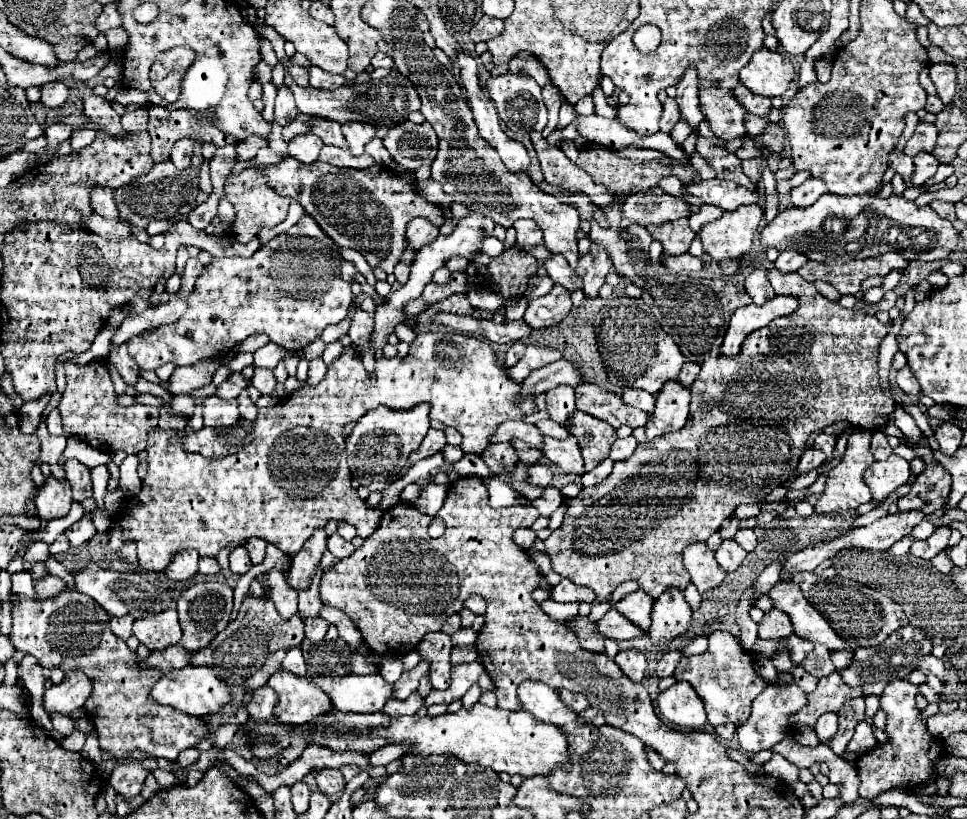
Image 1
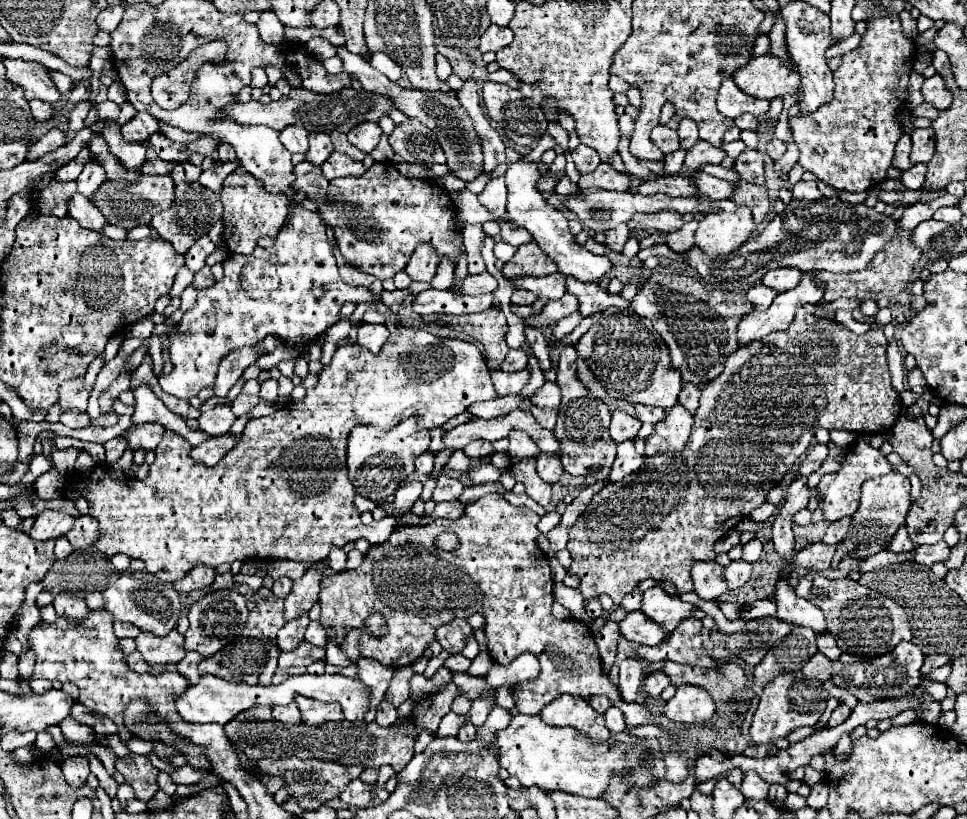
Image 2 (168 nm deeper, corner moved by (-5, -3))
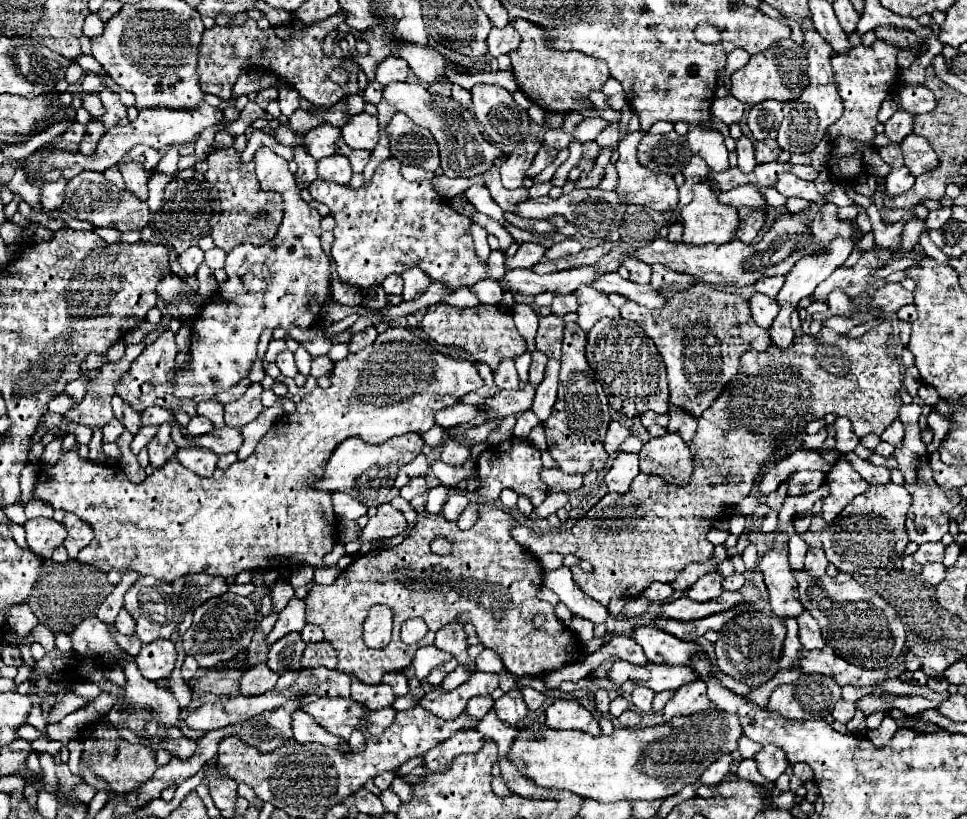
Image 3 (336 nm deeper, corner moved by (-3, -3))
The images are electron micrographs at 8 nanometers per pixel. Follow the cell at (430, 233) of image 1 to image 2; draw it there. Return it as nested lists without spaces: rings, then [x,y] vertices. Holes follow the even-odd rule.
[[[419,244],[419,248],[415,248],[405,272],[417,282],[431,282],[437,266],[439,266],[439,254],[435,252],[435,248],[431,244]]]

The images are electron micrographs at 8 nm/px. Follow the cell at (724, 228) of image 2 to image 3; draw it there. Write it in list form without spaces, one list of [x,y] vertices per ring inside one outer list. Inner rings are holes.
[[[701,184],[693,186],[693,200],[679,210],[685,244],[725,244],[733,240],[739,226],[737,208],[725,206]]]

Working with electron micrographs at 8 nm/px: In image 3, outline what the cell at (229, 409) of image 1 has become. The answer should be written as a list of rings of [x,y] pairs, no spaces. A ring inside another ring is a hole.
[[[193,416],[191,422],[187,424],[187,428],[183,430],[185,436],[201,436],[205,432],[211,432],[213,430],[213,424],[205,418],[205,416]]]

